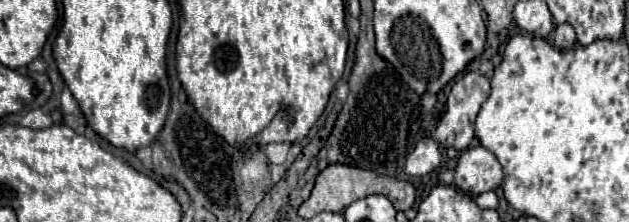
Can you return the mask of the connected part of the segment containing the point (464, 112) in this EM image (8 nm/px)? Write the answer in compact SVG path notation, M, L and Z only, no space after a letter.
M469 71L455 81L447 97L447 111L435 129L435 139L443 147L455 147L457 151L469 147L475 137L475 117L489 91L489 79L477 71Z

